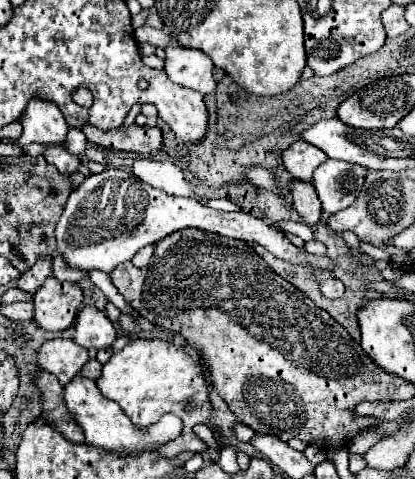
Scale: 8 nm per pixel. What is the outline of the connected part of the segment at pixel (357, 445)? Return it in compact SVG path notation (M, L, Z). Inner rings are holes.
M366 428L364 432L360 432L360 434L356 434L354 438L352 438L352 446L348 448L348 452L350 454L358 454L358 456L362 456L372 444L376 444L380 438L378 438L378 434L376 434L376 428Z

